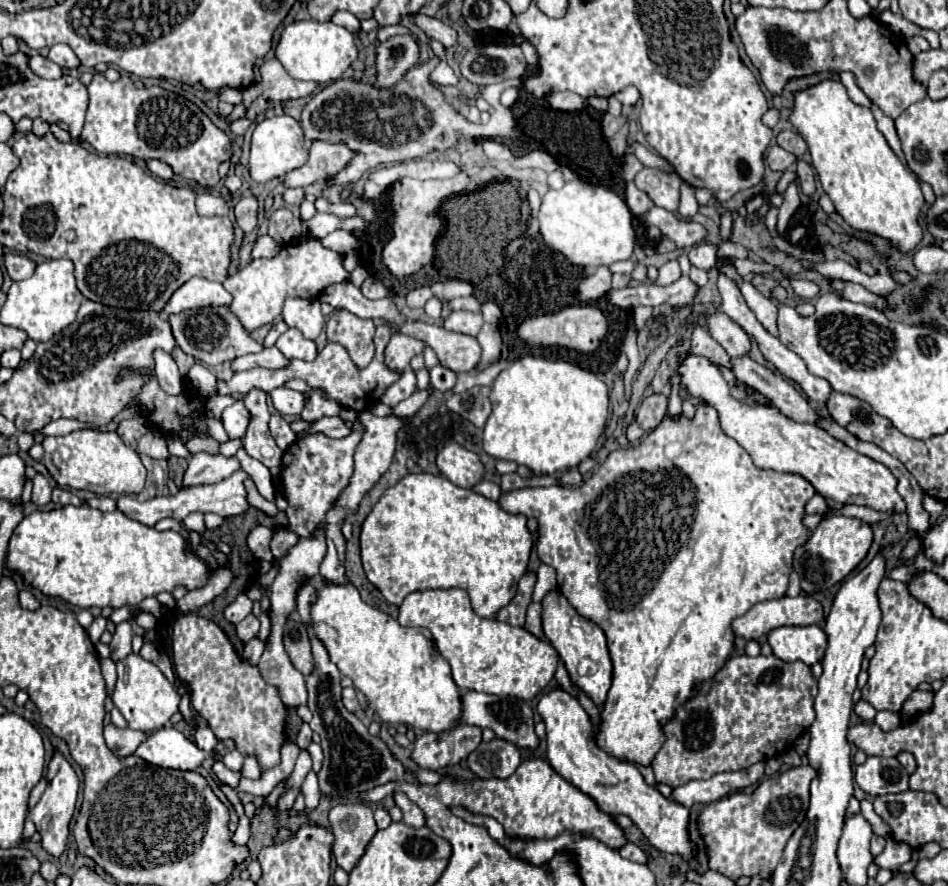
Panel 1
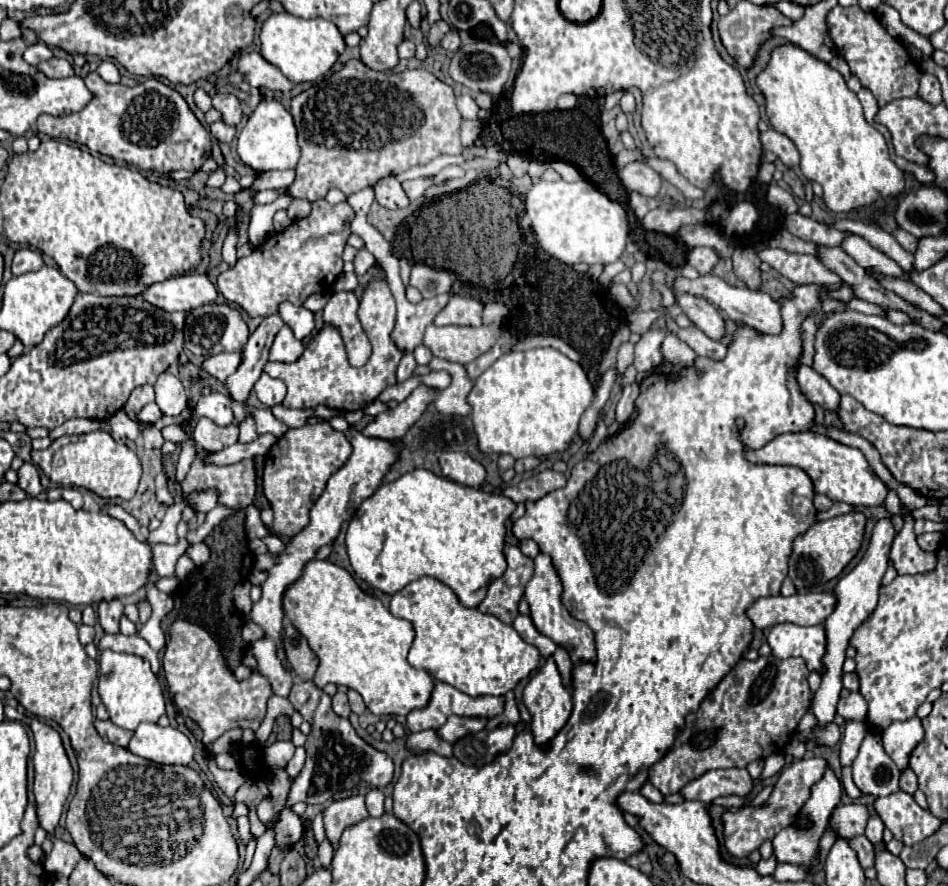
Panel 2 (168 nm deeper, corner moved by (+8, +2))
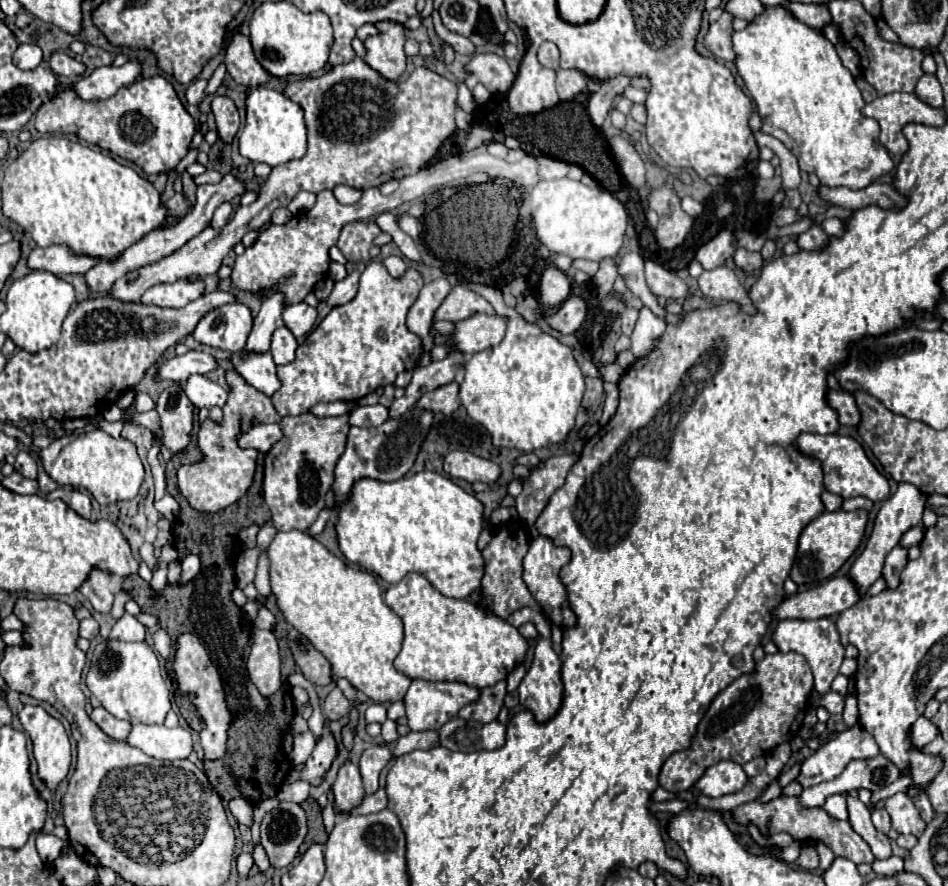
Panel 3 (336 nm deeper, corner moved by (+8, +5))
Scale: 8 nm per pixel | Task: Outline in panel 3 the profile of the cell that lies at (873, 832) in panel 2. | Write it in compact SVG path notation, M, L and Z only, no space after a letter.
M876 809L876 811L872 813L872 823L874 823L874 827L876 827L878 831L882 831L882 833L888 833L888 831L890 831L890 817L888 817L888 813L886 813L884 809Z

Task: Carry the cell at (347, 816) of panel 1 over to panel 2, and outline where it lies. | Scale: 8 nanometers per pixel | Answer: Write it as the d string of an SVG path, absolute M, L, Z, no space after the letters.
M350 796L342 800L334 800L326 810L324 810L324 826L326 826L326 836L332 842L332 846L338 846L338 840L344 832L344 828L364 820L368 816L368 810L364 806L364 796Z

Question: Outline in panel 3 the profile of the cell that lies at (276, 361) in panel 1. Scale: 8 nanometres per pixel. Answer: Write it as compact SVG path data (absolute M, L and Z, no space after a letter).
M188 351L182 357L174 357L164 361L158 367L158 377L172 379L172 381L186 381L194 373L208 373L218 369L218 359L204 351Z

